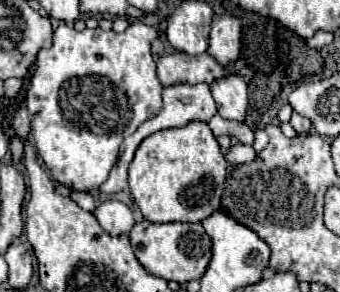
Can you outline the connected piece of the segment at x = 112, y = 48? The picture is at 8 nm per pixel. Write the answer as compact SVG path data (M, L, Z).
M165 17L157 26L140 26L134 22L126 32L116 34L114 30L102 30L100 26L90 30L74 30L60 22L54 28L52 44L38 52L34 74L26 90L26 108L32 120L32 136L40 158L44 160L50 176L70 190L96 192L102 182L106 182L124 136L130 136L142 122L150 120L162 110L162 90L156 76L156 62L150 52L150 42L162 36L168 26Z

